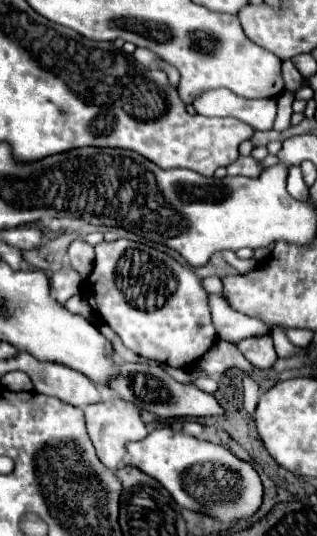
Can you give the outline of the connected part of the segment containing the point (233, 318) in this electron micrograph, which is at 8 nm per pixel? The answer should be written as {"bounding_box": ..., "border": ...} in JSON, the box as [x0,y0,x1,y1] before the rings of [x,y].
{"bounding_box":[208,293,272,343],"border":[[[214,293],[208,295],[208,305],[212,311],[212,323],[216,327],[216,333],[224,341],[236,343],[242,337],[256,337],[258,333],[272,331],[270,325],[230,309],[230,305],[226,303],[226,299],[222,295],[214,295]]]}

